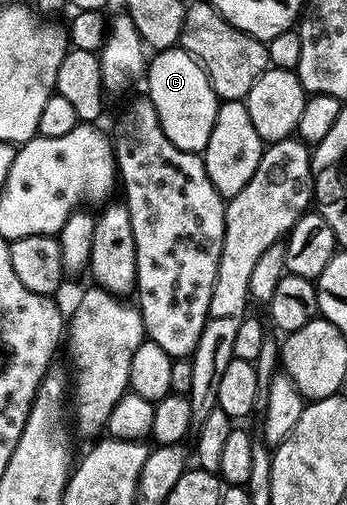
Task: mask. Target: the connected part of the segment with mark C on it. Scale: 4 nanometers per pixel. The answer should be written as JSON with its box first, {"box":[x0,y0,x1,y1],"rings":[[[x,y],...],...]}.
{"box":[145,48,221,154],"rings":[[[164,48],[156,51],[154,55],[147,68],[145,92],[151,97],[157,110],[161,130],[165,130],[165,138],[169,138],[173,146],[186,152],[201,154],[209,142],[209,134],[213,134],[213,122],[217,118],[221,103],[215,95],[211,79],[207,77],[203,65],[184,48]]]}

